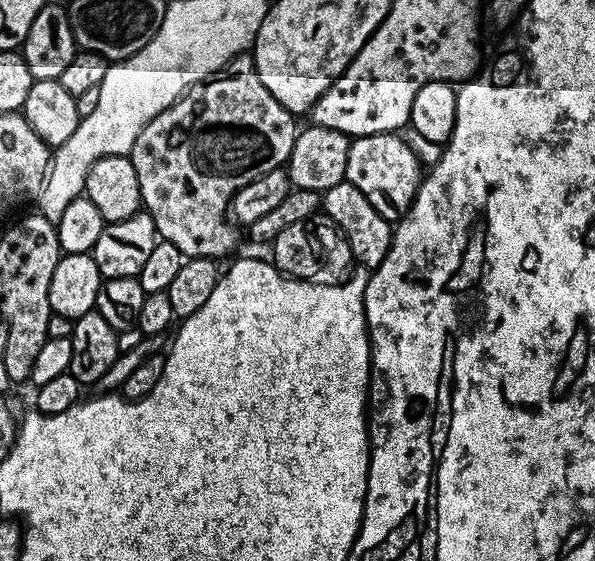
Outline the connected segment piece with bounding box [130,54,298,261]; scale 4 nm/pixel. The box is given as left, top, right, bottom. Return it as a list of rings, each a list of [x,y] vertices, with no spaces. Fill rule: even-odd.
[[[248,54],[234,57],[225,68],[220,68],[212,76],[208,77],[207,80],[202,80],[199,84],[189,88],[179,100],[175,100],[170,107],[158,113],[144,127],[142,134],[138,134],[138,138],[134,142],[130,153],[134,162],[134,174],[138,174],[140,202],[143,211],[147,212],[154,222],[157,237],[166,242],[174,242],[174,246],[178,246],[178,250],[182,250],[182,254],[186,258],[197,256],[198,258],[210,258],[211,260],[219,261],[221,259],[220,256],[229,255],[228,257],[231,257],[233,255],[231,252],[236,248],[235,230],[237,231],[230,223],[232,195],[238,190],[242,190],[242,186],[254,182],[254,178],[262,178],[262,174],[270,174],[270,170],[284,168],[287,165],[290,154],[294,150],[294,142],[296,141],[298,131],[296,120],[297,117],[293,113],[288,112],[286,106],[282,106],[282,102],[278,102],[278,98],[274,98],[274,94],[270,94],[270,90],[266,90],[266,86],[262,86],[262,78],[258,78],[258,74],[256,73],[255,59]]]

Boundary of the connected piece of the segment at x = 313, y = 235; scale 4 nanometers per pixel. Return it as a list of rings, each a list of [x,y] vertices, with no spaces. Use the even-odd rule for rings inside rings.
[[[317,214],[286,226],[276,240],[271,241],[271,259],[277,270],[293,280],[305,280],[311,284],[339,284],[353,271],[354,261],[350,242],[340,227],[329,216]]]

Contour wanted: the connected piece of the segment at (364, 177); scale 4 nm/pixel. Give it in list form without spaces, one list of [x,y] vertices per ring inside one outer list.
[[[383,132],[358,136],[352,140],[350,158],[346,158],[344,179],[358,186],[362,194],[366,194],[370,206],[374,206],[374,210],[378,210],[382,218],[398,222],[408,213],[416,192],[420,189],[422,165],[403,135]]]

